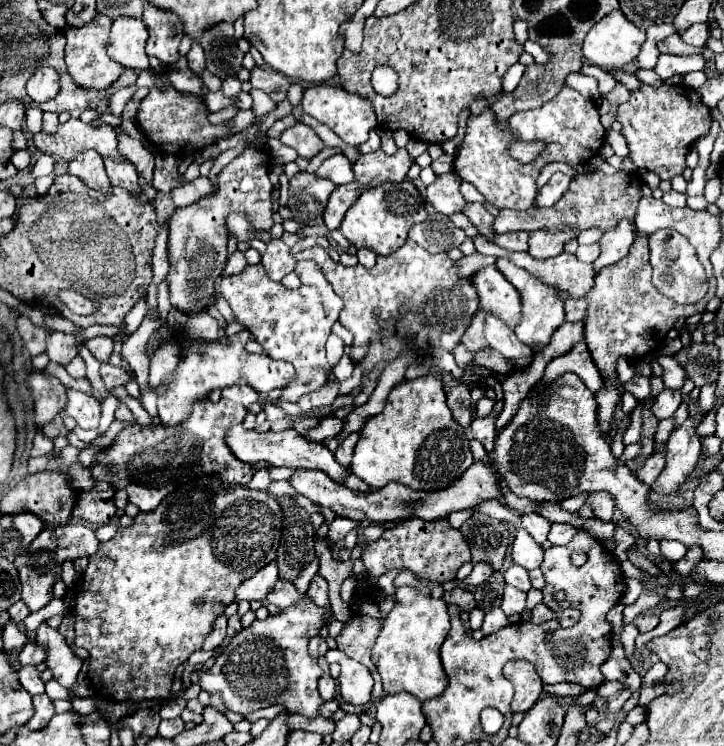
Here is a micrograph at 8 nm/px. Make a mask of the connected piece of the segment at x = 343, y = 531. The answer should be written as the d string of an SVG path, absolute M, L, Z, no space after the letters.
M336 518L334 522L332 522L332 526L330 526L330 534L328 534L328 538L332 540L332 542L338 542L338 540L342 540L350 530L354 530L354 528L358 528L360 526L360 522L356 522L356 520L348 520L348 518Z

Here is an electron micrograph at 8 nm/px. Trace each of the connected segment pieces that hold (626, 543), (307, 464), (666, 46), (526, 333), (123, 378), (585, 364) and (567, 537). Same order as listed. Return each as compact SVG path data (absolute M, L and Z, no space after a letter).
M616 528L614 537L616 539L616 548L612 553L618 558L619 562L626 561L628 558L627 552L630 546L635 543L635 538L622 528Z
M234 426L228 430L226 442L230 446L230 450L236 454L238 460L248 462L248 464L256 464L256 462L268 462L272 466L288 466L288 468L310 468L310 470L322 470L326 472L332 480L344 484L346 476L350 474L348 466L342 466L336 462L334 452L328 450L328 446L324 446L322 442L312 442L306 440L302 434L298 434L296 430L284 430L284 432L254 432L254 430L244 430L244 426Z
M672 34L672 36L668 36L666 40L658 42L658 50L660 50L662 54L684 54L684 56L688 56L688 54L702 54L704 48L688 46L688 44L684 44L684 40L680 38L680 34Z
M498 258L494 264L504 276L506 280L520 292L522 296L522 320L516 328L516 336L520 342L524 342L526 346L530 346L534 352L540 352L542 348L546 348L550 344L552 334L564 324L564 302L558 296L558 290L552 286L546 286L542 282L538 282L534 276L530 276L530 272L526 272L524 268L518 268L516 264L512 264L508 258Z
M102 364L100 366L100 374L102 374L102 380L104 380L104 384L106 384L108 390L118 388L118 386L126 386L126 382L134 380L134 376L132 376L130 370L116 368L112 364Z
M578 342L568 354L550 360L540 382L552 382L552 380L560 378L564 372L574 372L574 374L578 374L578 376L582 378L582 382L584 382L592 392L600 392L602 374L596 370L596 364L592 362L592 356L588 354L586 342Z
M554 524L550 530L548 540L552 544L568 544L572 540L572 536L576 534L576 530L582 530L578 526L570 526L570 524Z

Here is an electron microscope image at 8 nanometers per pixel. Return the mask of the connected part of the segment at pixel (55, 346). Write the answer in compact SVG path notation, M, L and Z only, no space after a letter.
M90 326L86 330L80 330L76 334L68 334L68 332L52 332L48 336L48 348L46 354L50 356L52 362L58 362L62 366L66 366L68 362L72 362L72 358L78 356L78 346L84 344L90 338L96 336L108 336L112 338L114 334L120 334L122 326Z

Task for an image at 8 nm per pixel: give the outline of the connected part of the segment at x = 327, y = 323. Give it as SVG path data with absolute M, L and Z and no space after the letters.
M248 264L242 274L224 276L220 282L222 298L230 304L236 320L242 322L264 348L264 354L268 354L272 360L288 360L294 364L298 378L282 390L282 396L288 402L296 402L300 396L326 384L330 364L326 360L324 344L342 310L340 296L332 290L316 264L298 264L298 276L302 286L298 290L288 290L280 282L270 280L262 264Z

